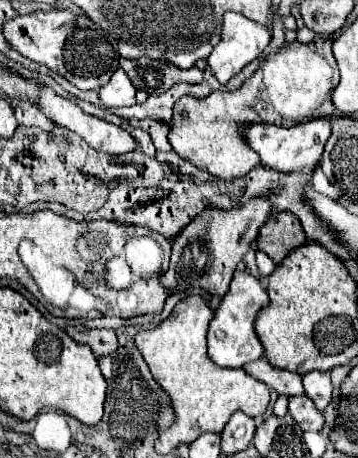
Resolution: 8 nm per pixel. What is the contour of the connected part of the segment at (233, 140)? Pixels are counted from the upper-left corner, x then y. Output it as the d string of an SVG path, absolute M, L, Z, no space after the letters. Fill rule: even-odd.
M257 69L235 91L213 91L205 99L181 97L181 101L173 105L173 123L169 131L169 143L175 153L195 167L229 181L243 177L249 169L259 165L259 157L249 151L237 131L245 123L273 123L273 115L269 115L269 103L261 99L259 81L261 71Z

